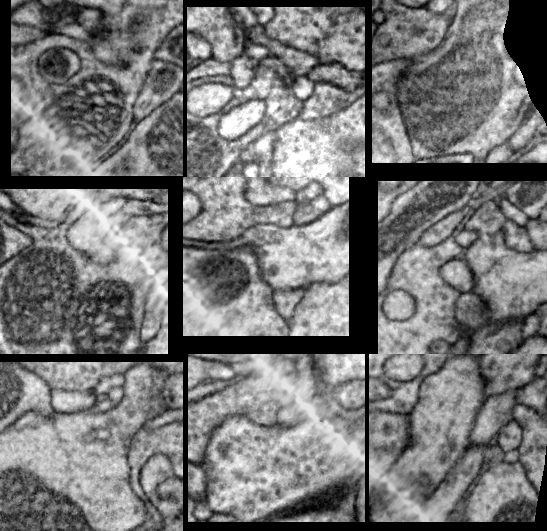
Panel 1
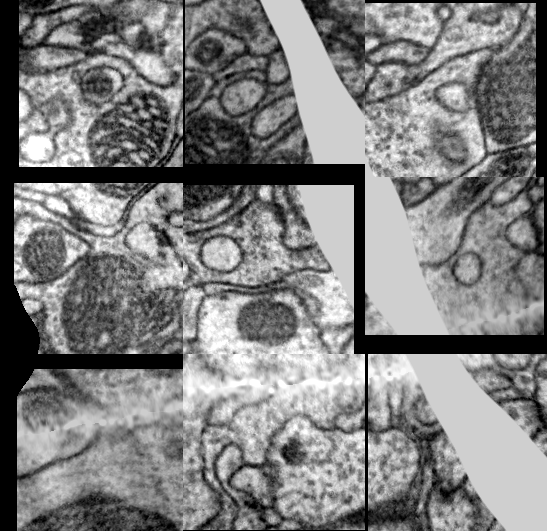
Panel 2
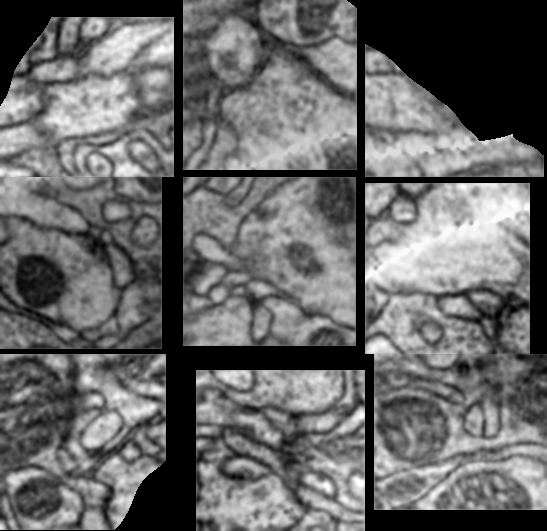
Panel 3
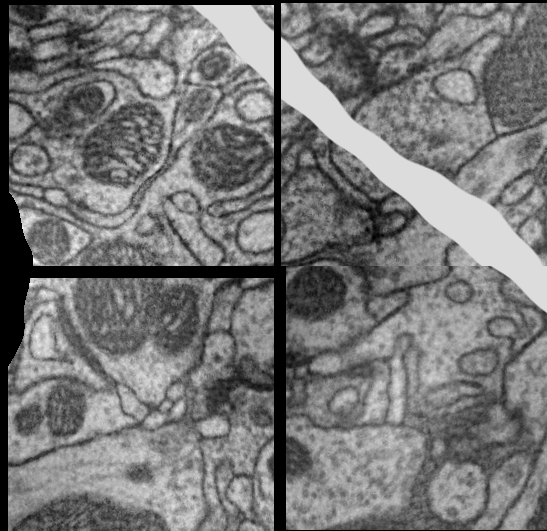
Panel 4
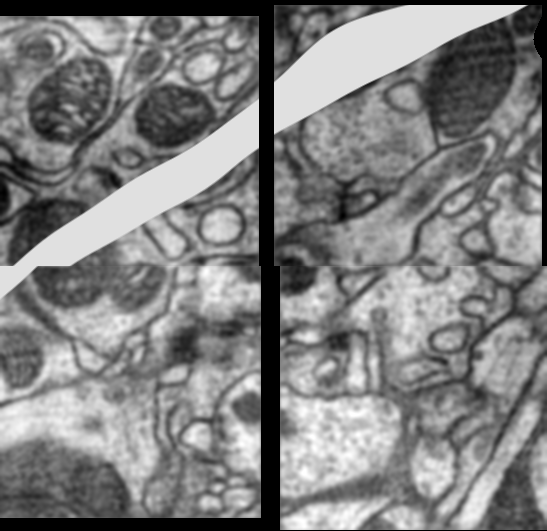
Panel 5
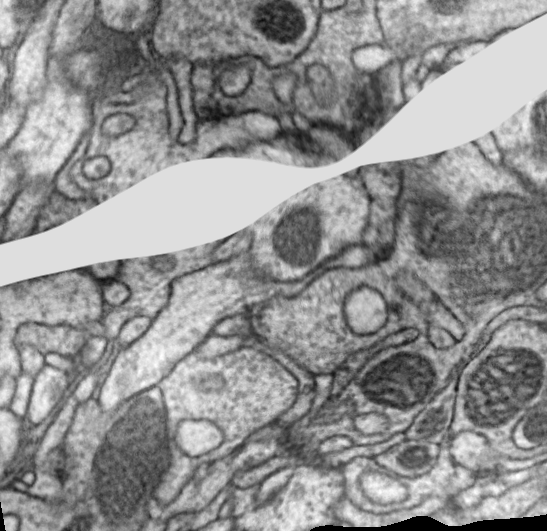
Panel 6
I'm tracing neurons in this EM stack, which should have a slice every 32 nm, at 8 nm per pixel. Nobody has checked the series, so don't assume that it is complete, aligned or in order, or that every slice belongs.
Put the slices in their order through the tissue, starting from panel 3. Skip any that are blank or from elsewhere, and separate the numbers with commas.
3, 6, 4, 5, 2, 1

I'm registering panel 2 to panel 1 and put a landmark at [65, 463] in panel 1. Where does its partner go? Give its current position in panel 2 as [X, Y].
[150, 478]

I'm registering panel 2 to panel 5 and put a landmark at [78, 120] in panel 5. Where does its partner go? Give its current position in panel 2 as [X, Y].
[135, 157]

